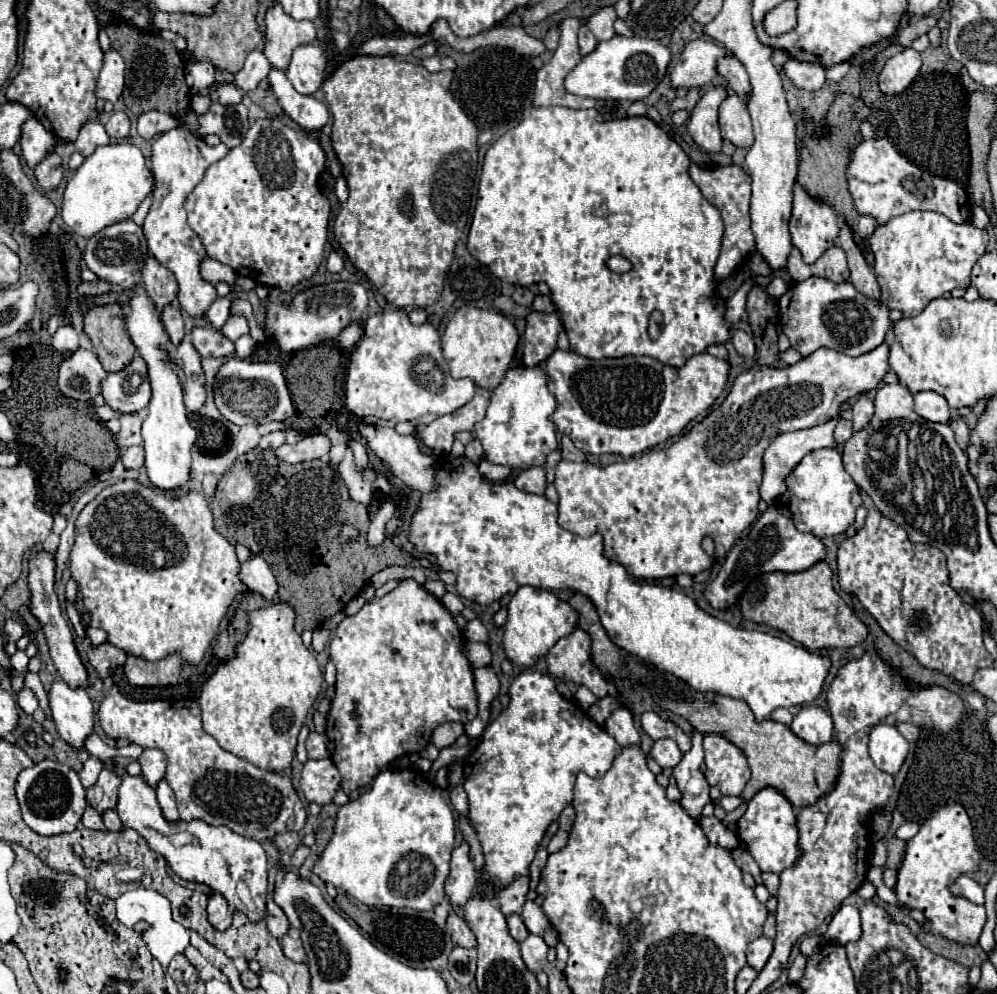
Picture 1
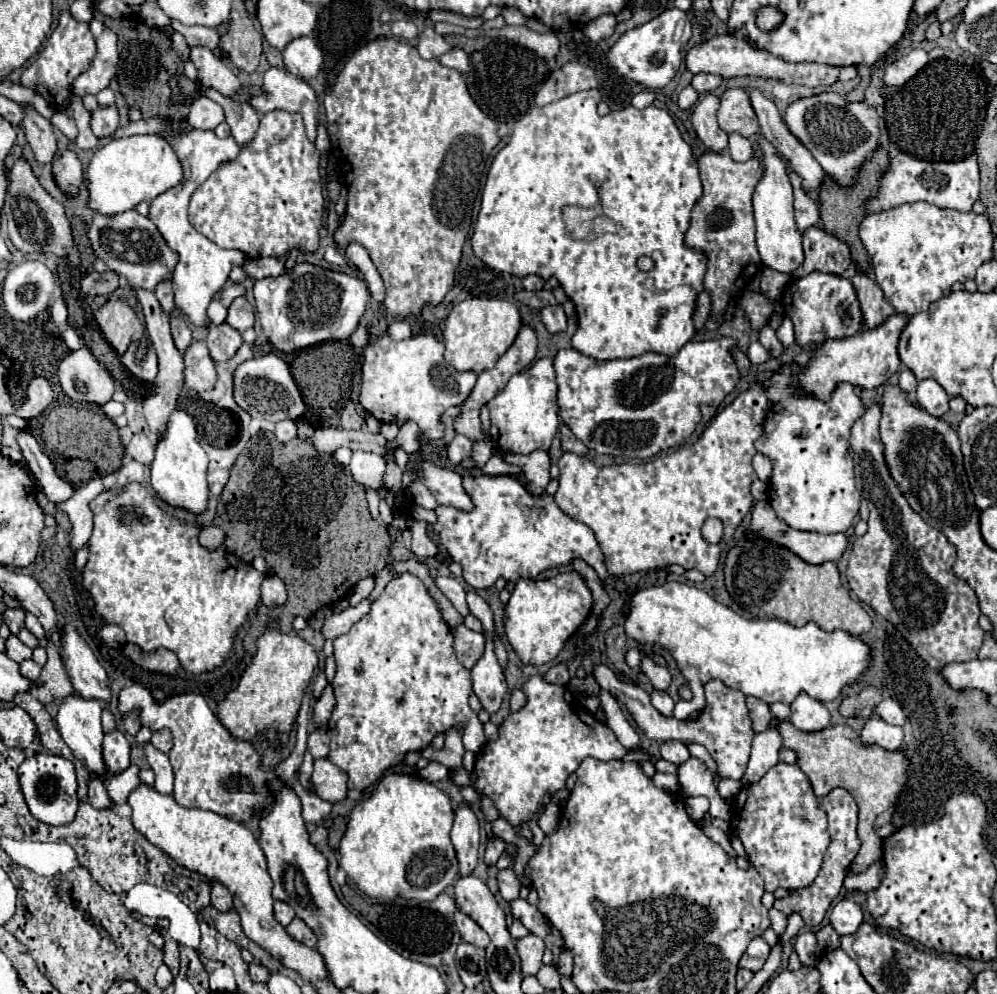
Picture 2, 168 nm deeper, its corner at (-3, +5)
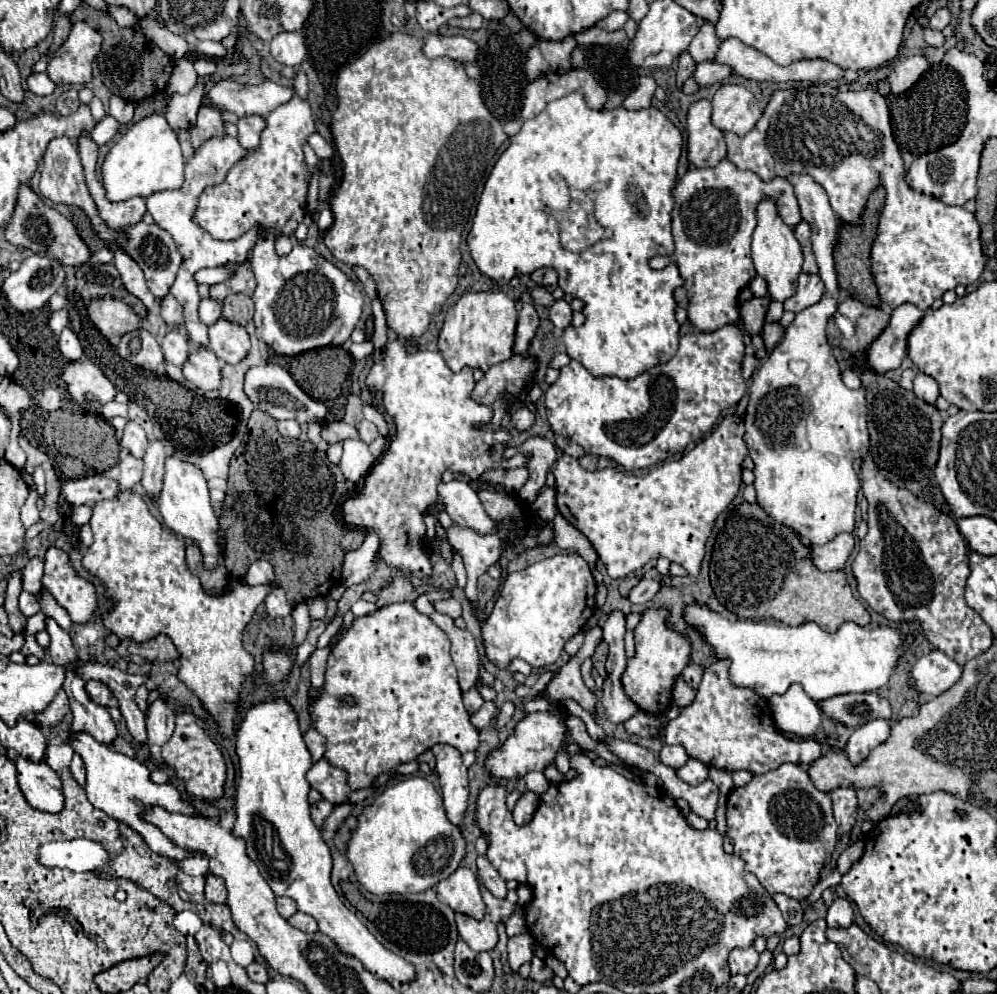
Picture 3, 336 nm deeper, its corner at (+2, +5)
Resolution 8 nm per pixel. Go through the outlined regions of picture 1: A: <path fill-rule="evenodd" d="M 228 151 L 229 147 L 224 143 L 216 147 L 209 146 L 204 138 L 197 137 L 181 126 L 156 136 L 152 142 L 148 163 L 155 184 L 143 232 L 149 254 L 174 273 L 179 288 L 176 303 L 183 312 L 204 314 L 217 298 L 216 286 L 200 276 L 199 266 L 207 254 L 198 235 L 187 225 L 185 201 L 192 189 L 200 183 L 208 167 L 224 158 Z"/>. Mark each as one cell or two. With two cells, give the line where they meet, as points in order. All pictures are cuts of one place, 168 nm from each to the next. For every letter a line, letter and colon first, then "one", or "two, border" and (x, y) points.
A: one

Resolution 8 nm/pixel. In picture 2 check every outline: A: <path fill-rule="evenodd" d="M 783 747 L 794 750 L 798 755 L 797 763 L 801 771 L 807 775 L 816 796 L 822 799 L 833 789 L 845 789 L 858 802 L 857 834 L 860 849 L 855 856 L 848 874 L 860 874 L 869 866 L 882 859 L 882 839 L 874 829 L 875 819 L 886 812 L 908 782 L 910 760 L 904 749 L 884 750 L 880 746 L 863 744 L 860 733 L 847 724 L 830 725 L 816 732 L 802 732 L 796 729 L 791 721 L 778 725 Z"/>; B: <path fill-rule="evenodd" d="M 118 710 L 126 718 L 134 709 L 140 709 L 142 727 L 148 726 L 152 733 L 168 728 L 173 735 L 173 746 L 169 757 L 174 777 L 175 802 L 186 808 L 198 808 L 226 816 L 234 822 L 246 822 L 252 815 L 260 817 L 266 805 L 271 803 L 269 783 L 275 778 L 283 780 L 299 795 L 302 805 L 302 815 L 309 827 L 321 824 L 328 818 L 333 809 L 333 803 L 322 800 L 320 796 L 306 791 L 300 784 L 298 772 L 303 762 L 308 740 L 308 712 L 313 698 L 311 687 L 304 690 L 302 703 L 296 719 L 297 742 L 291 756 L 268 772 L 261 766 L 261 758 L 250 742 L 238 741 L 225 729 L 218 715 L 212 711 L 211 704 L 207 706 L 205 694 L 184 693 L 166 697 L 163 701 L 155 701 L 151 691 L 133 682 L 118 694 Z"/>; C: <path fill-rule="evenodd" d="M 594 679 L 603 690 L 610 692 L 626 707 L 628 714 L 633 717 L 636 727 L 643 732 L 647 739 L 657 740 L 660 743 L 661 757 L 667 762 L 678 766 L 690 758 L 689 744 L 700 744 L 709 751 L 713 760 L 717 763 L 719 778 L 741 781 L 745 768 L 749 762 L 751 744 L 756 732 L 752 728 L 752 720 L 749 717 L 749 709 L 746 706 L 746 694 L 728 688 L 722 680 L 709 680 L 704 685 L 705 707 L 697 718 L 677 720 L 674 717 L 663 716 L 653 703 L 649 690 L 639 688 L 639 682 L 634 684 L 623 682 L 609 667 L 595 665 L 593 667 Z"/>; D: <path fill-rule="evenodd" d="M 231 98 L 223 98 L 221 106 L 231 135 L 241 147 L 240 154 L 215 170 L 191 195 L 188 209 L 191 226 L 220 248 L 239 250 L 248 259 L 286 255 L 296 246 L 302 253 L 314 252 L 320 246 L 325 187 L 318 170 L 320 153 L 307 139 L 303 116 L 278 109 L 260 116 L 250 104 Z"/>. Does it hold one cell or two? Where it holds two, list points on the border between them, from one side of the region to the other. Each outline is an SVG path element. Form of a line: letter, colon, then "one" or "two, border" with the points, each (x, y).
A: one
B: one
C: two, border (660, 743), (671, 739), (679, 739), (687, 745)
D: two, border (261, 116), (255, 135), (241, 147)

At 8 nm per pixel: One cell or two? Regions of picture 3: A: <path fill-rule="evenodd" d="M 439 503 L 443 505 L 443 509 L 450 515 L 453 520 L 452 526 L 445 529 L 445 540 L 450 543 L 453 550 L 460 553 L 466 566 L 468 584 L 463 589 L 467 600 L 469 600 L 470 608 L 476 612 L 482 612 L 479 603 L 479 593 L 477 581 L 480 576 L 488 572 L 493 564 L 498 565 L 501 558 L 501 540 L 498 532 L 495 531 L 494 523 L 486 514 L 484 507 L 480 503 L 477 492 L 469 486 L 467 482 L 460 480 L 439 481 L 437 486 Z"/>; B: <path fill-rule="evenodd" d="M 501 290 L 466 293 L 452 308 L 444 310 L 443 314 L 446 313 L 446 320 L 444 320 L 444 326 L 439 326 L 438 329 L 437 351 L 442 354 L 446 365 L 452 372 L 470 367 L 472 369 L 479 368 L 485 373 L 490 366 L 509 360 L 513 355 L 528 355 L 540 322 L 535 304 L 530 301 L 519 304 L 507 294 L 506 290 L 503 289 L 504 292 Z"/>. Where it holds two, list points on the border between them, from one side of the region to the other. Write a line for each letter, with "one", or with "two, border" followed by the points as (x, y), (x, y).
A: two, border (453, 523), (469, 527), (481, 535), (495, 532)
B: two, border (519, 304), (517, 306), (518, 315), (511, 348), (512, 355)

